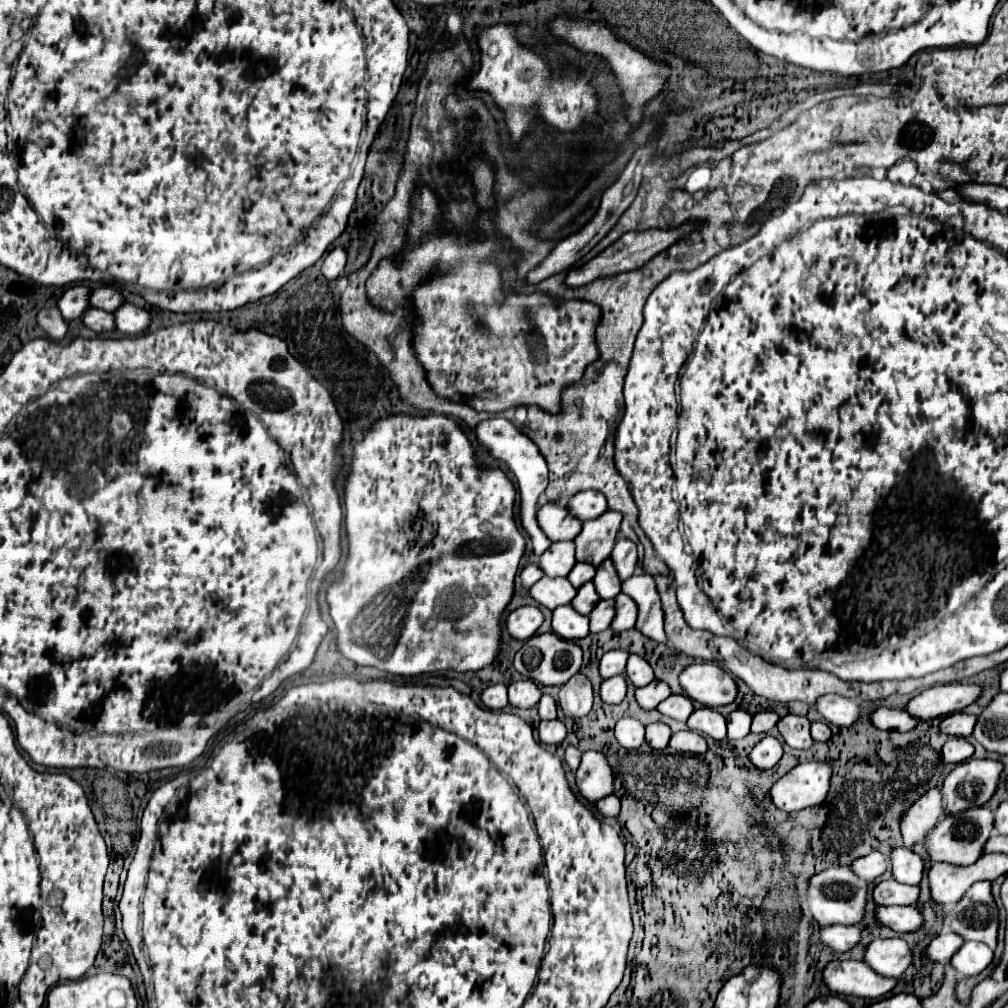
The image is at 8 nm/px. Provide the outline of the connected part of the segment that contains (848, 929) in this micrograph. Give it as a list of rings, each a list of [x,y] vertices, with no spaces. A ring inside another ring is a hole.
[[[833,924],[833,926],[823,926],[819,930],[819,940],[833,948],[835,952],[845,952],[849,948],[853,948],[861,938],[861,932],[857,926],[841,926],[841,924]]]

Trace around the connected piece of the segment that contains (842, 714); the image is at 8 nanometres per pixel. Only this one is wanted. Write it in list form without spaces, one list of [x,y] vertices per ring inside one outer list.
[[[827,694],[817,698],[815,708],[829,724],[835,724],[835,726],[851,726],[859,714],[857,702],[847,700],[839,694]]]

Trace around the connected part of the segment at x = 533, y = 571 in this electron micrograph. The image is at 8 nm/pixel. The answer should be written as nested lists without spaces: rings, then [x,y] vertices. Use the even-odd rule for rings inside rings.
[[[527,564],[527,566],[521,570],[521,584],[523,584],[523,588],[531,588],[541,576],[543,576],[543,572],[539,570],[537,564]]]

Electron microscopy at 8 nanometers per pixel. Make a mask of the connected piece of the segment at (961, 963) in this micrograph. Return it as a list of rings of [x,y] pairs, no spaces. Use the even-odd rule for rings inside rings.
[[[965,942],[951,958],[951,966],[963,976],[979,974],[993,960],[993,952],[989,946],[981,942]]]

